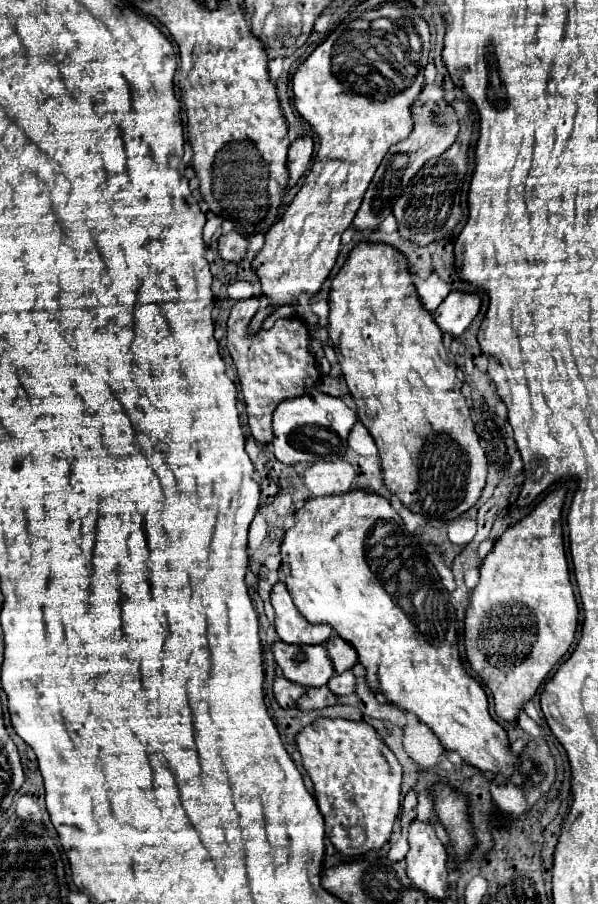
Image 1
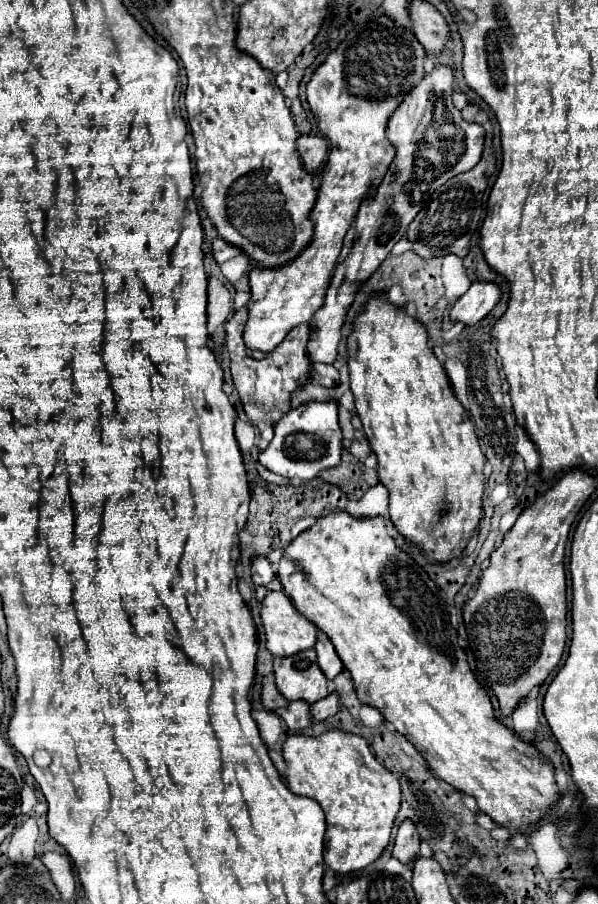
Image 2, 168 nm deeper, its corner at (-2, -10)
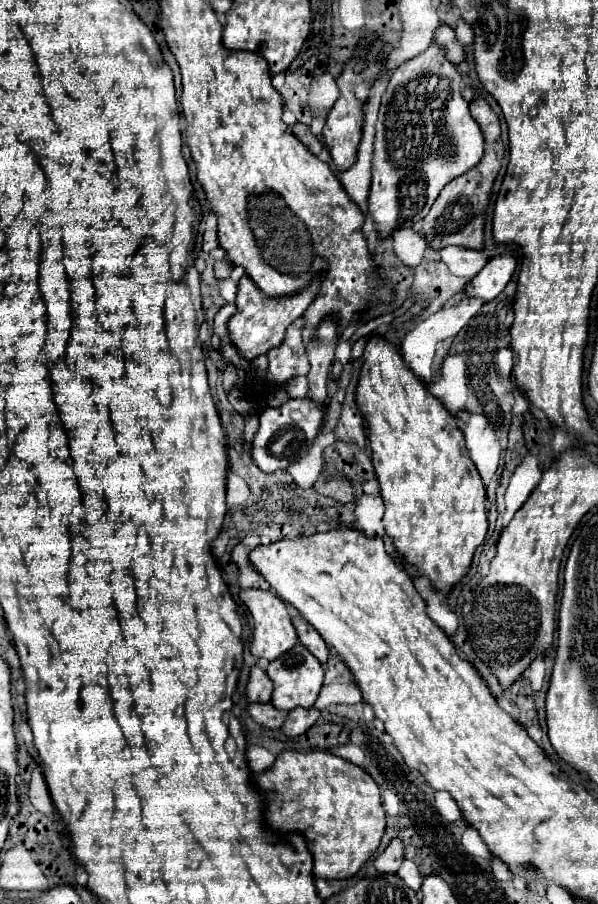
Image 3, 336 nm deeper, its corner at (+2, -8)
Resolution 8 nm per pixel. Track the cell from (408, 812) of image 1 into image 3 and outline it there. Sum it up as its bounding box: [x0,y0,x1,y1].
[374,838,404,872]

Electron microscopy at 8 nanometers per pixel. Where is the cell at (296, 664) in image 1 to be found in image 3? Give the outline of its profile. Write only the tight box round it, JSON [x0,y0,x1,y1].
[268,644,324,710]

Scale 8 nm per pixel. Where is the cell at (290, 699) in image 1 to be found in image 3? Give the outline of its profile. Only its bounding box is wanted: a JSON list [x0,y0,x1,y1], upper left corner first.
[246,666,272,702]

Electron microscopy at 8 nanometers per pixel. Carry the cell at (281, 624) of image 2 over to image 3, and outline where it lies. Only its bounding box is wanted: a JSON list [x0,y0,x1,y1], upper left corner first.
[240,590,298,660]

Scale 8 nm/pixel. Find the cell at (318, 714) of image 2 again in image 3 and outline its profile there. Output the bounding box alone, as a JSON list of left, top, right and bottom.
[282,708,320,736]

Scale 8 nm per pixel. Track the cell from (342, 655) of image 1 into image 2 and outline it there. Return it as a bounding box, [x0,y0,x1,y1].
[314,630,344,680]

